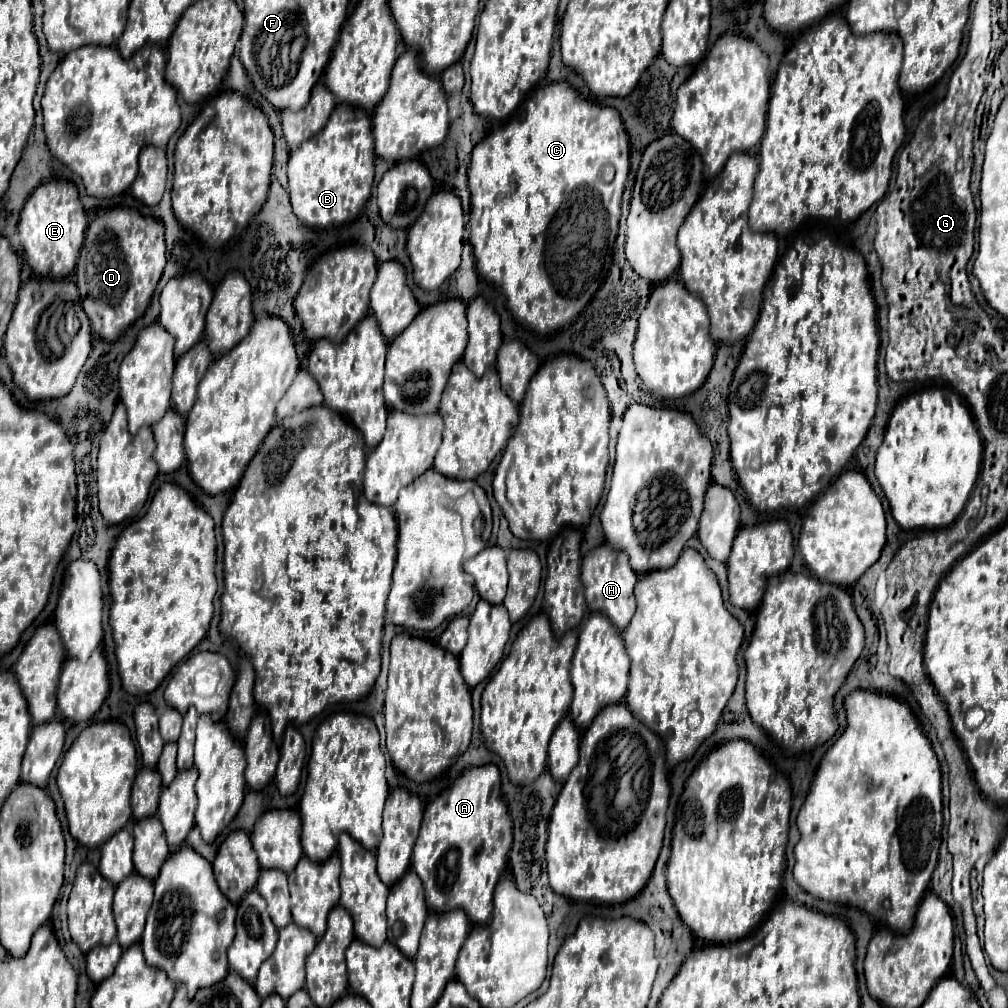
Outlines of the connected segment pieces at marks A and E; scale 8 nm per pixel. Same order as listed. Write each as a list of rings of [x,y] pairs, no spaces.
[[[497,764],[467,768],[455,784],[437,796],[425,808],[421,832],[413,848],[413,870],[423,882],[427,906],[435,912],[463,908],[473,924],[487,924],[493,910],[493,888],[507,866],[507,854],[513,842],[513,822],[501,796],[501,778]]]
[[[49,180],[35,188],[21,210],[17,228],[25,260],[35,274],[51,280],[61,280],[69,276],[75,270],[83,246],[83,234],[87,228],[87,214],[79,200],[75,184],[69,180]]]

